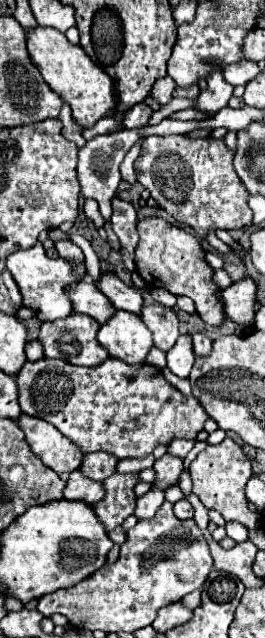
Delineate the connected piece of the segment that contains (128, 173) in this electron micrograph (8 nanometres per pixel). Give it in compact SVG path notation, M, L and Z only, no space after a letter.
M142 141L137 142L126 154L123 162L120 164L120 172L122 179L129 184L134 184L136 180L136 172L134 162L141 153Z

